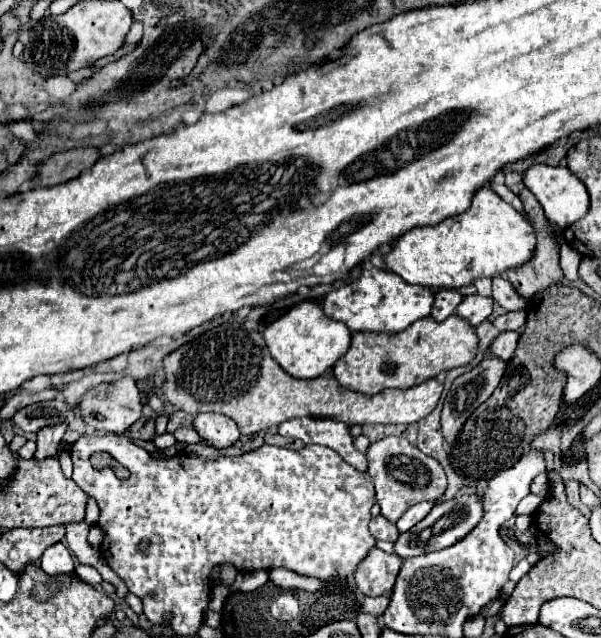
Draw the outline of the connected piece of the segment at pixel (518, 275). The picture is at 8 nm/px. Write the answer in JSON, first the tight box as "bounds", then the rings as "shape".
{"bounds":[506,172,564,300],"shape":[[[506,172],[506,186],[522,200],[524,210],[526,210],[526,214],[528,214],[528,220],[530,220],[530,224],[534,226],[536,238],[538,238],[536,254],[530,258],[530,262],[524,264],[524,266],[518,266],[518,268],[508,270],[508,280],[510,280],[512,286],[516,288],[518,296],[522,296],[524,300],[530,300],[530,298],[534,298],[538,292],[542,292],[544,288],[548,288],[548,286],[552,286],[552,284],[556,284],[556,282],[560,282],[560,280],[564,278],[564,276],[562,276],[562,270],[560,270],[560,264],[558,264],[558,258],[560,258],[560,252],[558,252],[558,250],[560,250],[560,246],[554,242],[554,238],[552,238],[552,234],[550,234],[548,220],[546,220],[546,216],[544,216],[544,210],[542,210],[540,202],[538,202],[538,200],[530,194],[530,190],[524,186],[522,174],[518,174],[518,172]]]}

